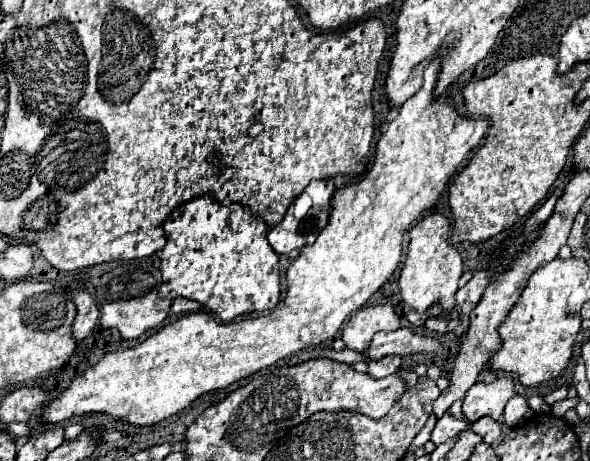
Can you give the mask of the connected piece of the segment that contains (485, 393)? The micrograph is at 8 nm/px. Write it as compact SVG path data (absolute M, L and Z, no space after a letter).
M500 377L494 383L476 383L464 397L462 413L466 419L476 421L480 417L500 419L504 415L504 407L510 397L514 397L514 379Z

